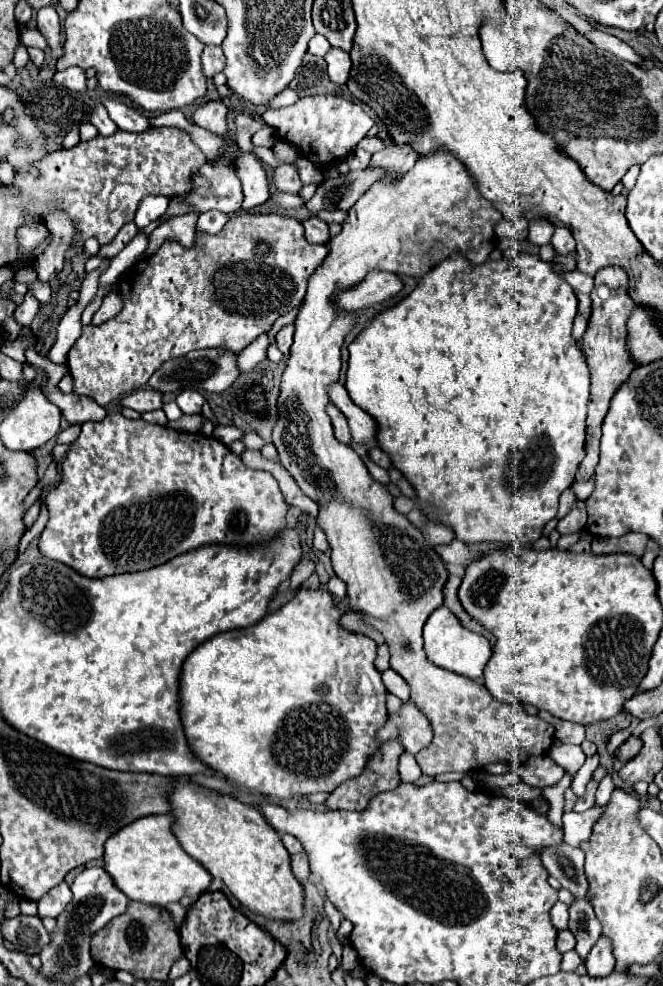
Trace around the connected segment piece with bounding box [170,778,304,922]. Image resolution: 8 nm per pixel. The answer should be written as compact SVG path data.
M180 778L170 802L176 818L174 834L182 848L220 878L246 910L280 922L296 922L304 916L304 888L290 870L290 854L258 808L198 788L188 778Z

